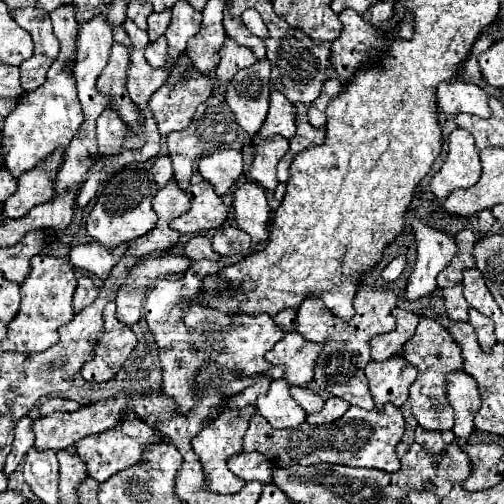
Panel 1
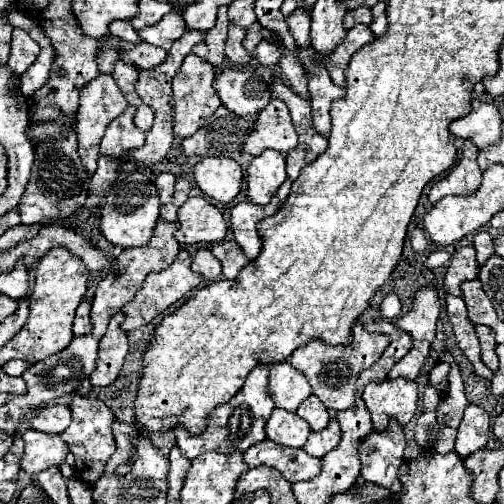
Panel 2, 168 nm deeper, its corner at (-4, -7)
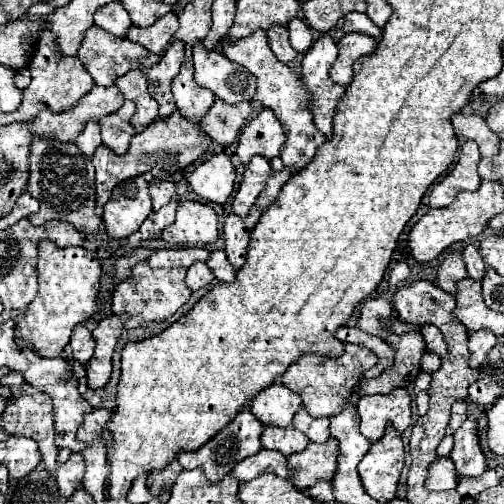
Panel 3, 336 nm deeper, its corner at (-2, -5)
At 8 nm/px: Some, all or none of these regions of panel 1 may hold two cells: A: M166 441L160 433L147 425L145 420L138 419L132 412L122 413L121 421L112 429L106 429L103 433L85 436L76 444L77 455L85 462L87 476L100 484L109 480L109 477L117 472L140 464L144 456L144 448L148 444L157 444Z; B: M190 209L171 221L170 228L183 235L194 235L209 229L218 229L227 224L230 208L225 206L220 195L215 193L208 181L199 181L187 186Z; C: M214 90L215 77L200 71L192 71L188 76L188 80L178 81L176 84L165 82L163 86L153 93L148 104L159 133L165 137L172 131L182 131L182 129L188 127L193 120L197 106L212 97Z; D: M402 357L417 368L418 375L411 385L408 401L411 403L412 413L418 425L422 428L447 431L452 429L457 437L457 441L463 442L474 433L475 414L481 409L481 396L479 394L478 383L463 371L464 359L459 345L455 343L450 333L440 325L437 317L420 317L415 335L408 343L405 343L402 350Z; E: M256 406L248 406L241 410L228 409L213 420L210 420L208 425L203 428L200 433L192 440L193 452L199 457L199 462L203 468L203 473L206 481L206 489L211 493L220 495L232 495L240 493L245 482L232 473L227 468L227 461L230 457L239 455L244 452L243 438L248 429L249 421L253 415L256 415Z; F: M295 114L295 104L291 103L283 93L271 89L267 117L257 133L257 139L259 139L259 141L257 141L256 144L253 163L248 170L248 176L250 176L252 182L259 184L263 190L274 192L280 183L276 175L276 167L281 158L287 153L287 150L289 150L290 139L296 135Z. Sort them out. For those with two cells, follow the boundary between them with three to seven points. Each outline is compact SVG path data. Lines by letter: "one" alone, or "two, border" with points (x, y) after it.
A: one
B: one
C: one
D: two, border (462, 368), (453, 370), (445, 377), (445, 396), (453, 410), (452, 428)
E: one
F: two, border (259, 140), (273, 134), (281, 134), (289, 140)

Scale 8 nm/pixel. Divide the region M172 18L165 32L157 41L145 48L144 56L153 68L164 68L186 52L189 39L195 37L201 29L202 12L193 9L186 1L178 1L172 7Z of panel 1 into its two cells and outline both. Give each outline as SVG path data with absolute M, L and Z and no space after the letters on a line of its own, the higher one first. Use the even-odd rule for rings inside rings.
M178 1L171 12L172 18L165 32L169 64L186 52L186 44L199 33L202 23L202 12L193 9L186 1Z
M161 36L157 41L152 41L144 51L145 59L153 68L164 68L169 65L168 45L165 36Z

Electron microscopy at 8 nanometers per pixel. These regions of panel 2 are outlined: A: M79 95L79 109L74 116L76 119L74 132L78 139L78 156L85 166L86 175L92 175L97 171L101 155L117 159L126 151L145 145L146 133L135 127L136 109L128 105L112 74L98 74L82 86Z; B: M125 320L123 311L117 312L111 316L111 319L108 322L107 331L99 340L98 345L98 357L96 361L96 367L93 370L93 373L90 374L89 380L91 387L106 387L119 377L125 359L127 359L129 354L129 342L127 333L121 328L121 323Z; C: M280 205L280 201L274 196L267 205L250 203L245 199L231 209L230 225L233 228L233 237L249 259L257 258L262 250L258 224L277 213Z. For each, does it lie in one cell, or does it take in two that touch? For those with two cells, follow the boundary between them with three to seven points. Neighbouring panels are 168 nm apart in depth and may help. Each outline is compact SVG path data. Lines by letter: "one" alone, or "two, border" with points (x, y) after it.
A: two, border (128, 105), (104, 129), (99, 142), (102, 154)
B: one
C: one

